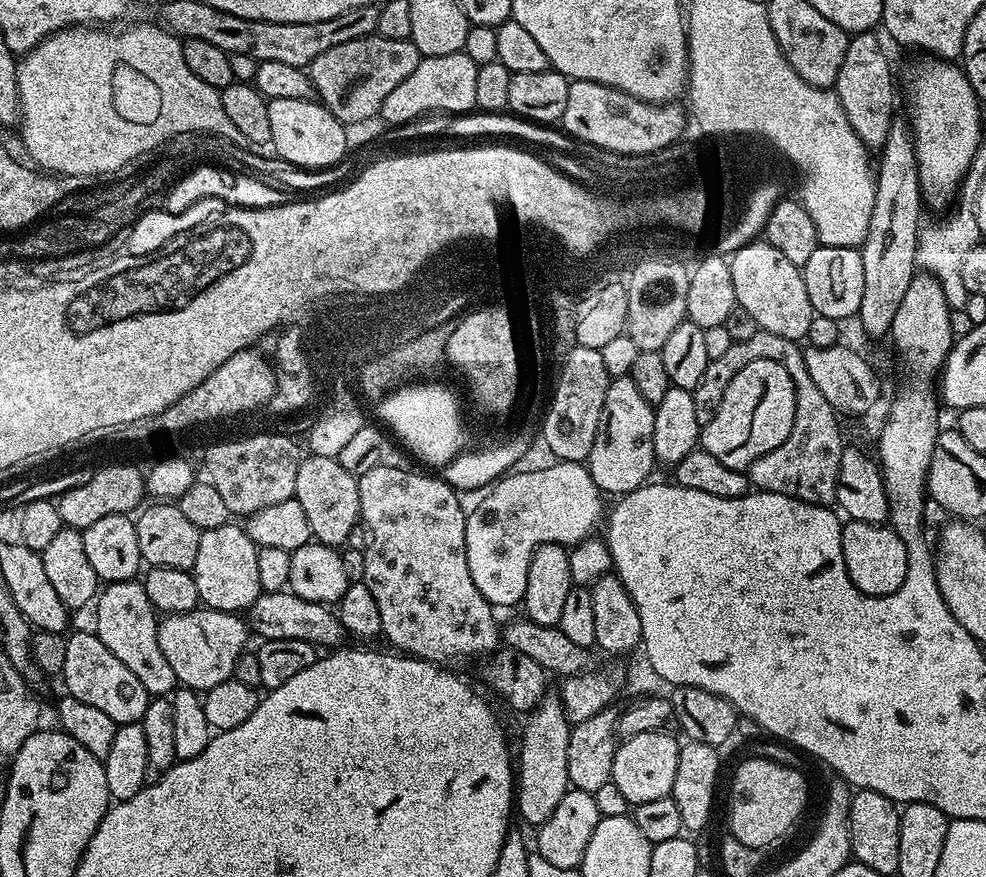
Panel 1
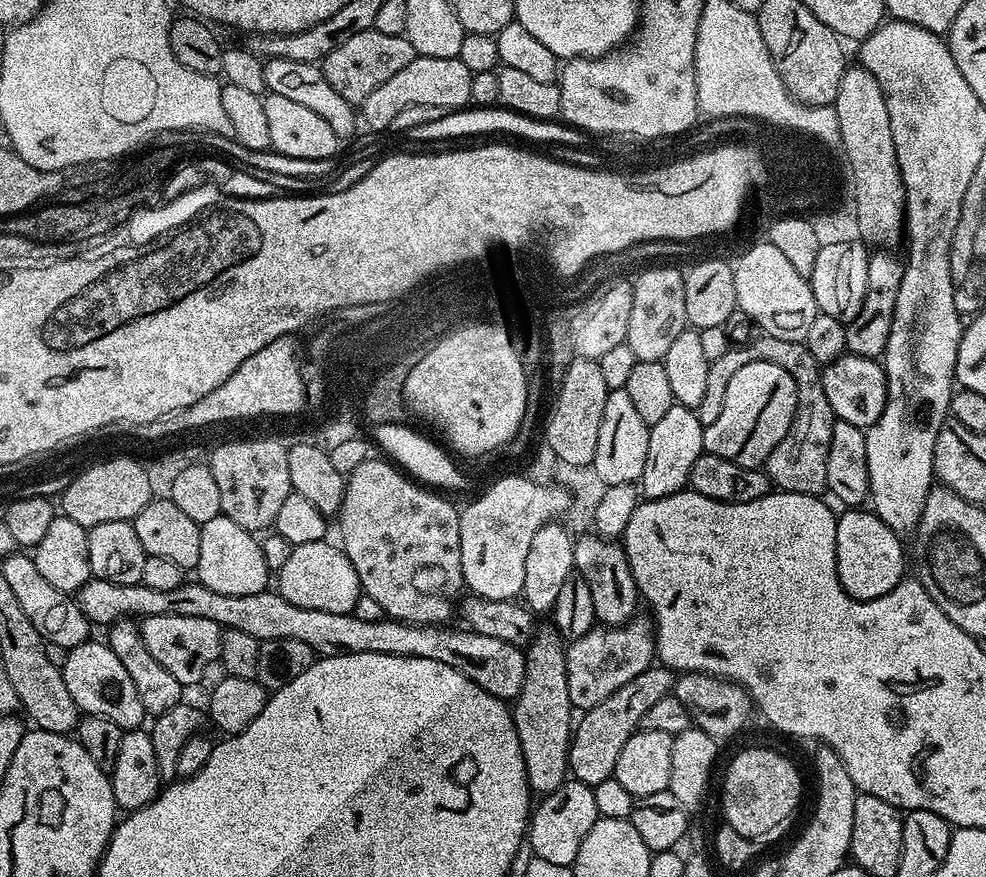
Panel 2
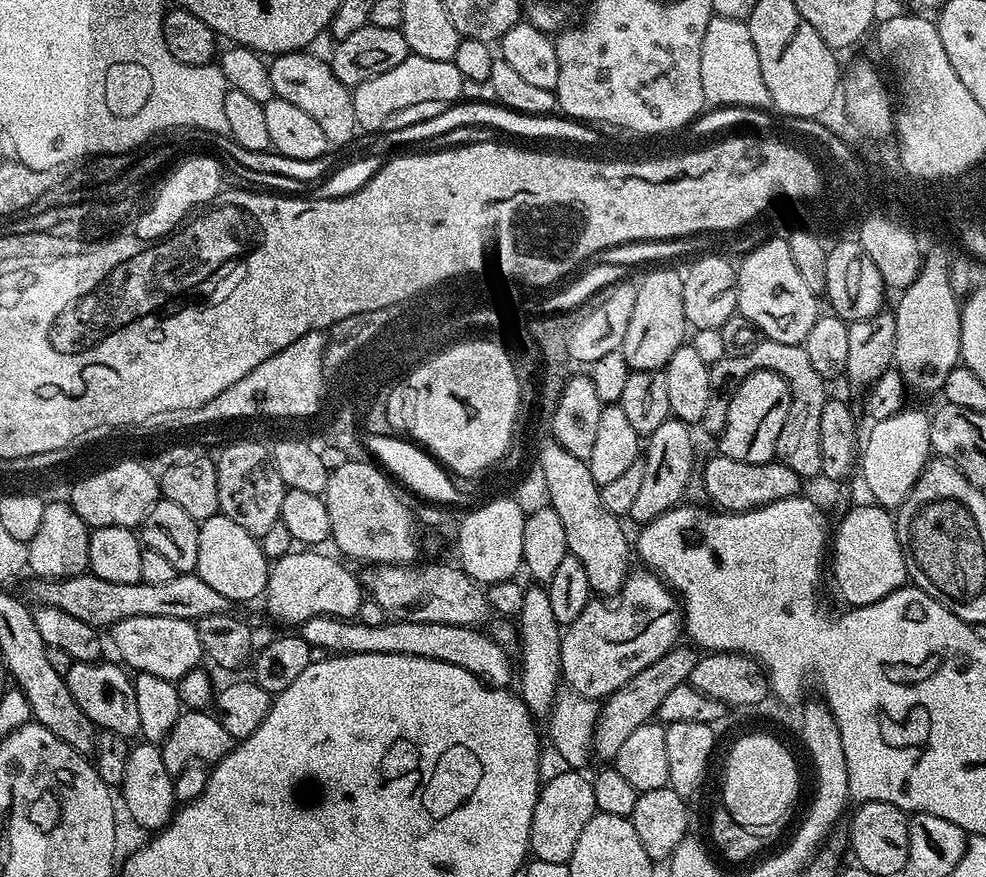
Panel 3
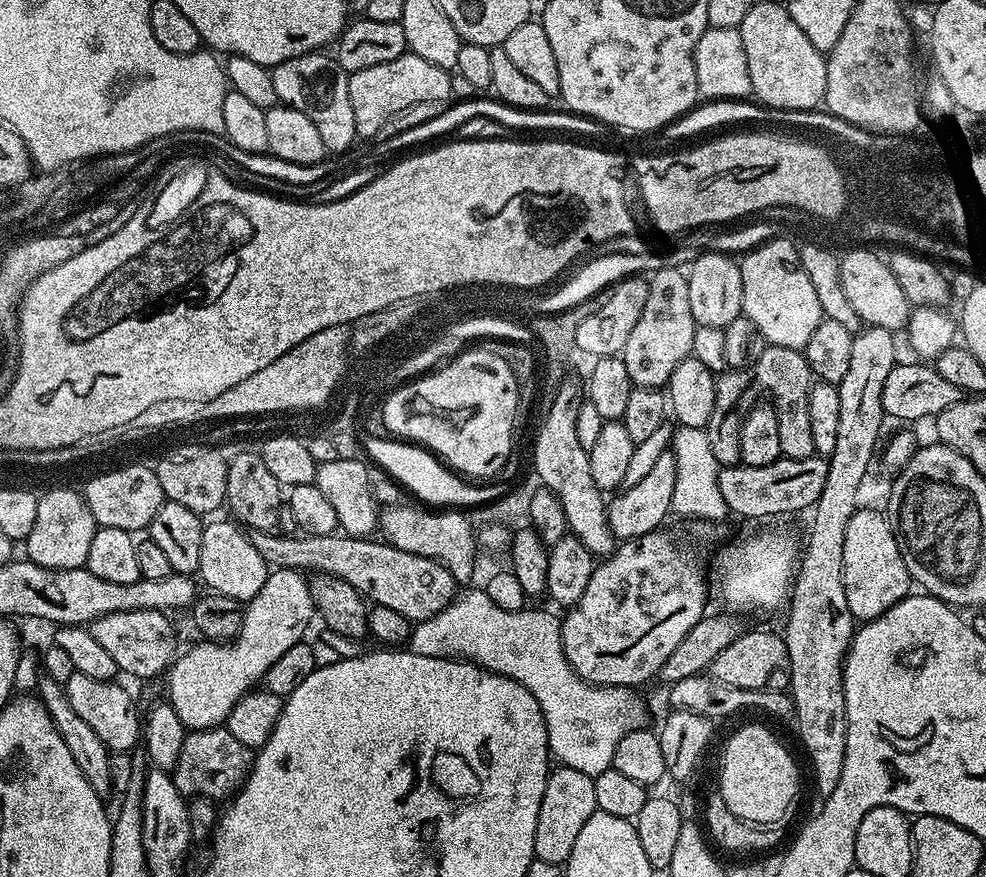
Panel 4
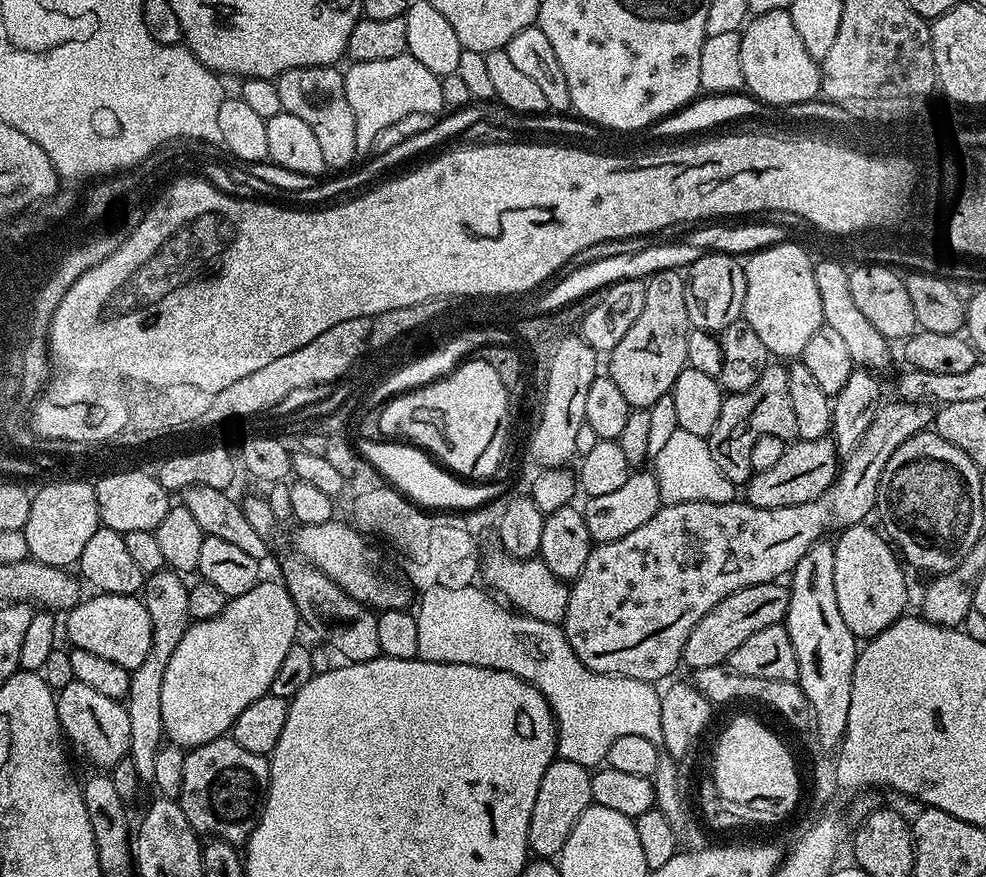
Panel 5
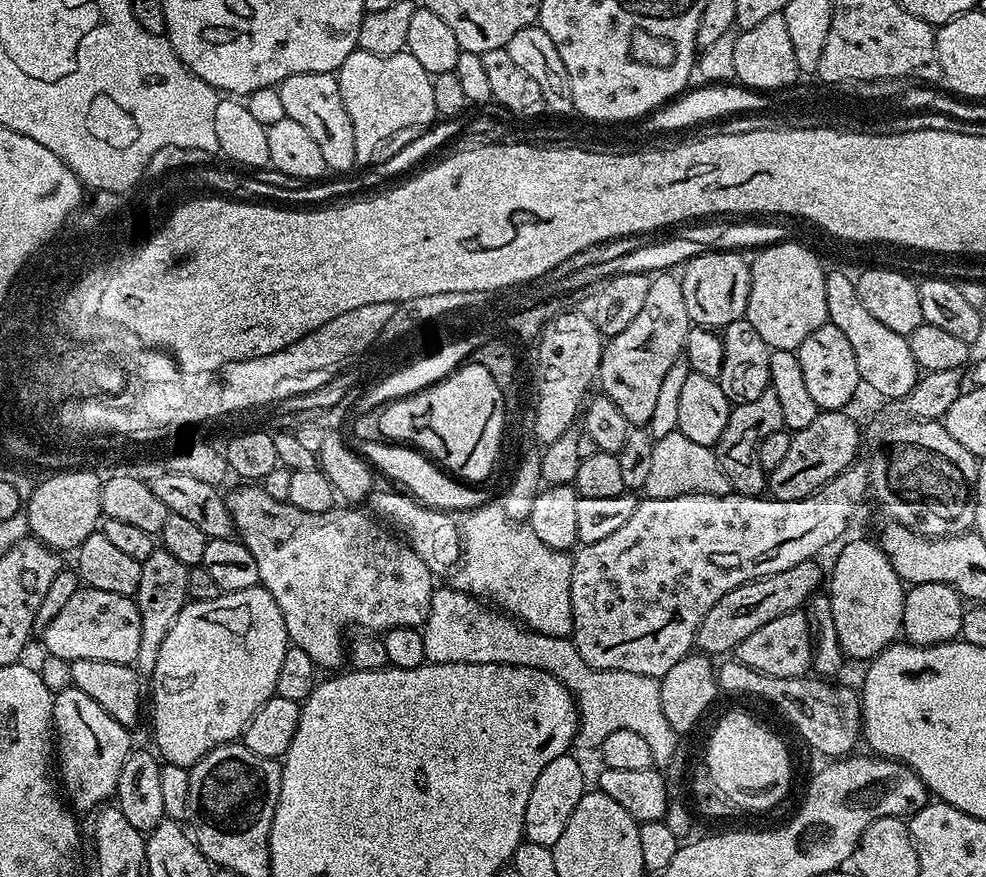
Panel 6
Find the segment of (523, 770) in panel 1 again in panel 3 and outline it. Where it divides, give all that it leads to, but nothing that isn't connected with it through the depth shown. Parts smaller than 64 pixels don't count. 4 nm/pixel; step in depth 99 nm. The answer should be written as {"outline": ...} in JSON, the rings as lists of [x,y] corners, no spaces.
{"outline":[[[528,586],[525,587],[524,594],[523,607],[518,617],[520,623],[520,628],[518,624],[518,649],[521,650],[520,660],[518,656],[518,684],[520,680],[518,695],[524,705],[532,711],[533,717],[544,718],[551,713],[552,705],[556,703],[556,697],[562,688],[560,670],[562,626],[554,618],[547,587]]]}

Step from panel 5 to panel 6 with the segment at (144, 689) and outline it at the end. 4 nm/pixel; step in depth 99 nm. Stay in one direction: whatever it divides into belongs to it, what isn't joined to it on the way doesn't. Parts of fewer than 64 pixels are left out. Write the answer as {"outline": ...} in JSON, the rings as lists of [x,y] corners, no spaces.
{"outline":[[[157,546],[150,558],[140,561],[142,579],[138,581],[138,590],[134,597],[138,606],[138,614],[142,622],[142,635],[138,641],[138,658],[134,665],[141,677],[151,677],[154,666],[158,662],[158,650],[162,650],[162,641],[170,634],[170,626],[174,626],[174,618],[183,610],[190,597],[187,590],[189,565],[178,562],[174,554],[170,554],[162,546]]]}

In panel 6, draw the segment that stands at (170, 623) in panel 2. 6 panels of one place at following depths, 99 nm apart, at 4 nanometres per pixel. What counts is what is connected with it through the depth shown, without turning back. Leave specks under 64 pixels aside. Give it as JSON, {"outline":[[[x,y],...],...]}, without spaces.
{"outline":[[[80,586],[54,620],[42,630],[44,652],[63,660],[93,660],[94,662],[118,662],[135,665],[138,658],[138,641],[142,635],[142,622],[135,599],[122,594],[110,594],[110,590],[94,590]]]}

